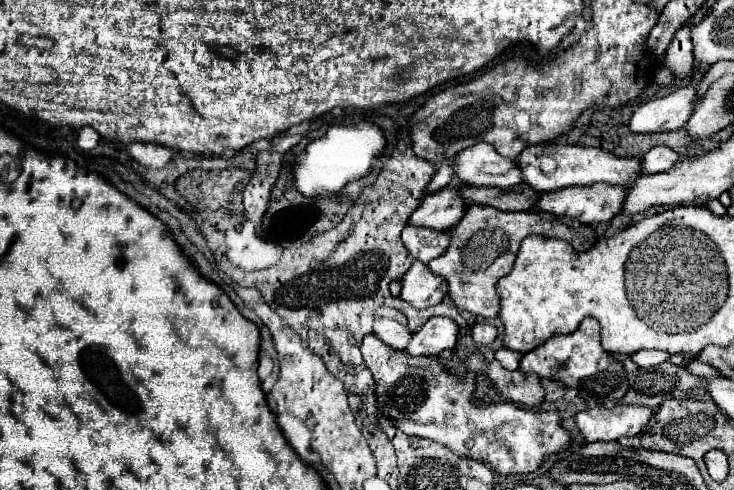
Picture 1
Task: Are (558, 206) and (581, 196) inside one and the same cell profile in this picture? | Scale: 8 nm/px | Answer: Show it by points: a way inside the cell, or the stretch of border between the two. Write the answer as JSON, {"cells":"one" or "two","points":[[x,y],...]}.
{"cells":"one","points":[[569,200]]}

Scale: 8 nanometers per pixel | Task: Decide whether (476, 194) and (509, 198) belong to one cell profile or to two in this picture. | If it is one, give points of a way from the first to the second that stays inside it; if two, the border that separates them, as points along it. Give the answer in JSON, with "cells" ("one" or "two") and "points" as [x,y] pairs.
{"cells":"one","points":[[492,202]]}

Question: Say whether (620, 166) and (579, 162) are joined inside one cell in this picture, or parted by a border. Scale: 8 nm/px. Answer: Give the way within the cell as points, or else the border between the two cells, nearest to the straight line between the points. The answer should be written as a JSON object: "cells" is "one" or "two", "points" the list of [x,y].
{"cells":"one","points":[[586,166]]}

